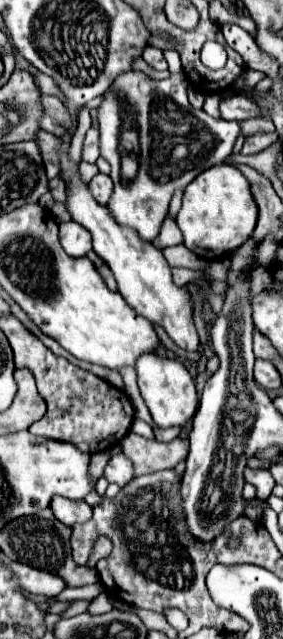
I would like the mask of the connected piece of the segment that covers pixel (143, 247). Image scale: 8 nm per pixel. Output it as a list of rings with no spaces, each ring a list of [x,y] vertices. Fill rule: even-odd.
[[[70,136],[62,138],[62,150],[60,150],[60,164],[62,164],[62,176],[68,178],[70,194],[66,198],[66,208],[74,222],[82,224],[94,240],[94,252],[110,266],[114,272],[114,278],[118,282],[118,292],[122,292],[124,300],[144,318],[150,322],[162,326],[166,334],[184,350],[198,350],[198,332],[192,322],[192,304],[190,294],[186,288],[180,288],[172,280],[170,266],[162,254],[162,250],[154,248],[150,242],[142,242],[138,234],[130,228],[122,228],[110,218],[110,212],[106,206],[100,206],[94,202],[88,184],[80,182],[78,176],[78,164],[68,160],[68,148],[70,148]]]

